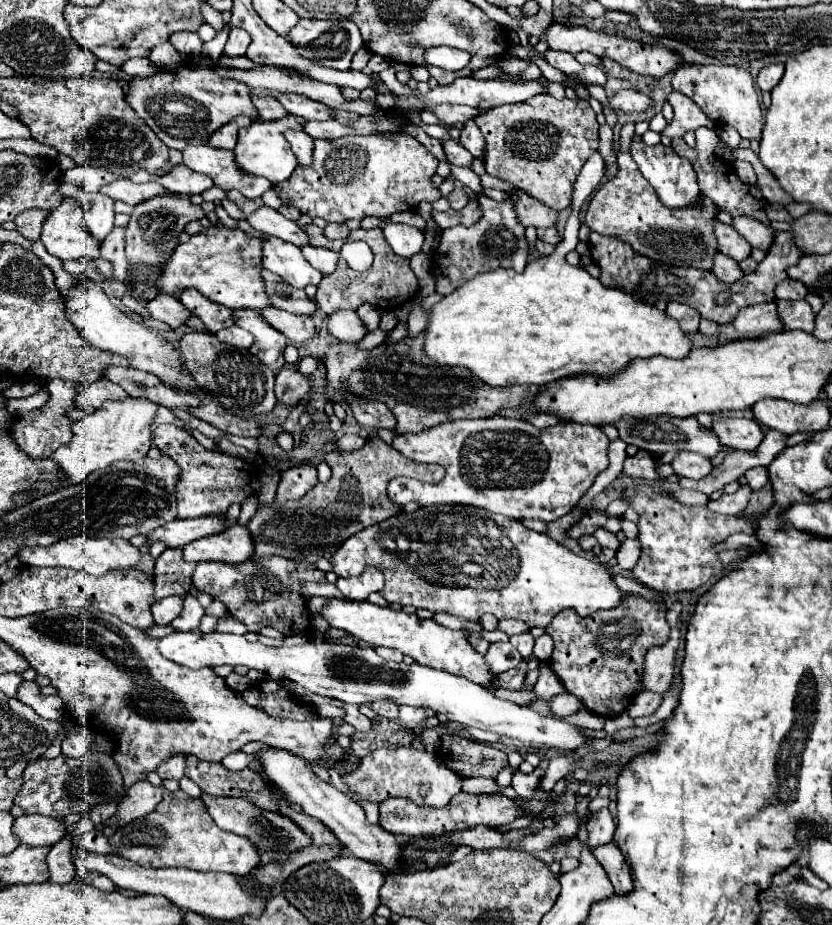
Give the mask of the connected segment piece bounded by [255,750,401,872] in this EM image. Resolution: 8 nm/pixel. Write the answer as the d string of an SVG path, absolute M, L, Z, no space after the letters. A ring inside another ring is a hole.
M265 750L265 752L255 752L261 758L261 766L265 774L277 784L277 788L283 792L283 796L291 804L299 804L305 814L319 818L323 824L327 824L337 838L351 850L353 856L369 862L381 862L389 872L397 872L399 866L399 856L401 856L401 844L391 832L385 832L379 824L369 824L365 818L363 808L347 798L343 792L339 792L335 786L323 782L319 776L311 772L311 768L305 764L305 760L299 760L299 756L285 752L285 750Z

